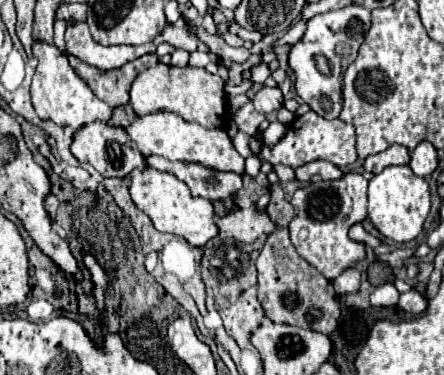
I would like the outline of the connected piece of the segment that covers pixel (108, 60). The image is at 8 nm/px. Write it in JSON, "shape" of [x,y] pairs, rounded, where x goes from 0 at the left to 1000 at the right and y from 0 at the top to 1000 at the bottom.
{"shape":[[[196,59],[151,69],[146,117],[151,117],[155,144],[164,144],[178,160],[187,160],[191,171],[205,171],[205,176],[227,181],[227,187],[268,181],[273,171],[282,171],[291,160],[304,160],[331,139],[349,139],[345,112],[318,117],[318,123],[286,123],[286,117],[227,123],[205,101]]]}

